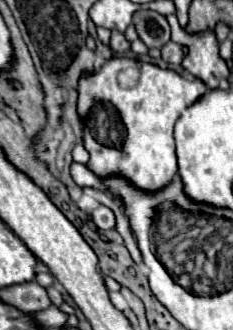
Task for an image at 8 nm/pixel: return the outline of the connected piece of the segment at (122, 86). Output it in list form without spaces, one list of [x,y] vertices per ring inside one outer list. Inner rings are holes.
[[[113,56],[99,70],[83,74],[79,80],[79,112],[89,112],[89,116],[87,120],[79,118],[85,122],[83,144],[91,156],[87,166],[99,176],[121,174],[147,192],[163,188],[177,174],[173,124],[205,92],[207,86],[199,78],[189,80],[175,70],[123,56]],[[125,72],[127,78],[123,78]],[[97,102],[109,102],[117,110],[109,108],[109,104],[95,108]]]

